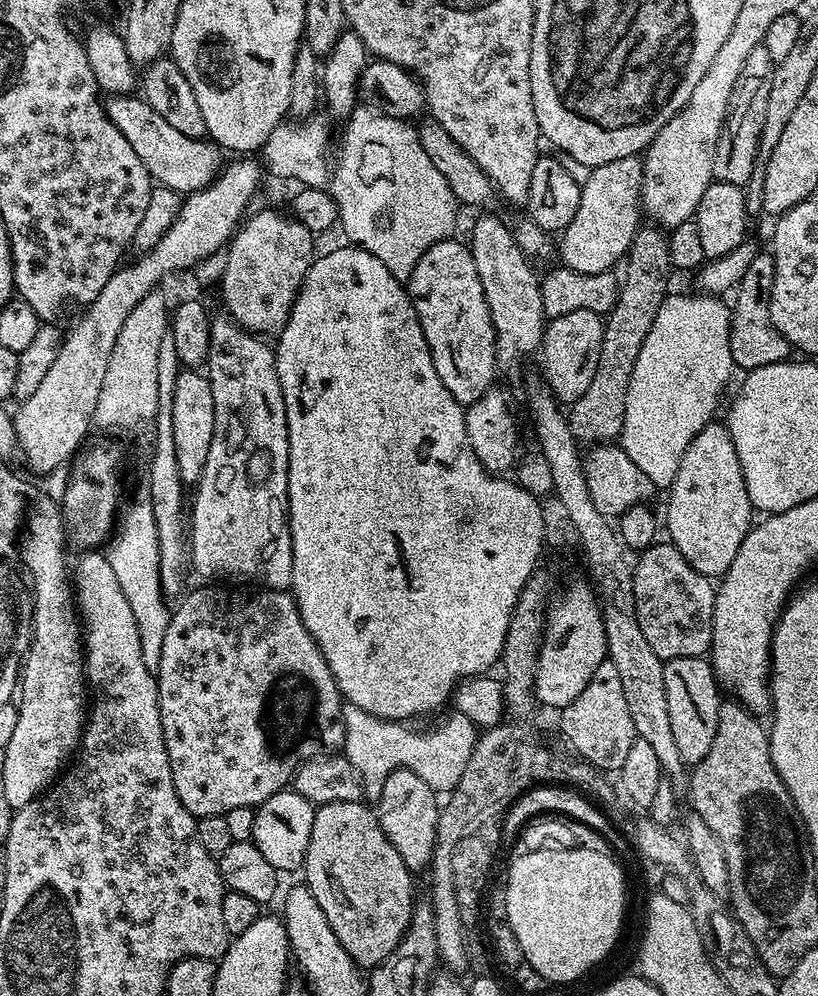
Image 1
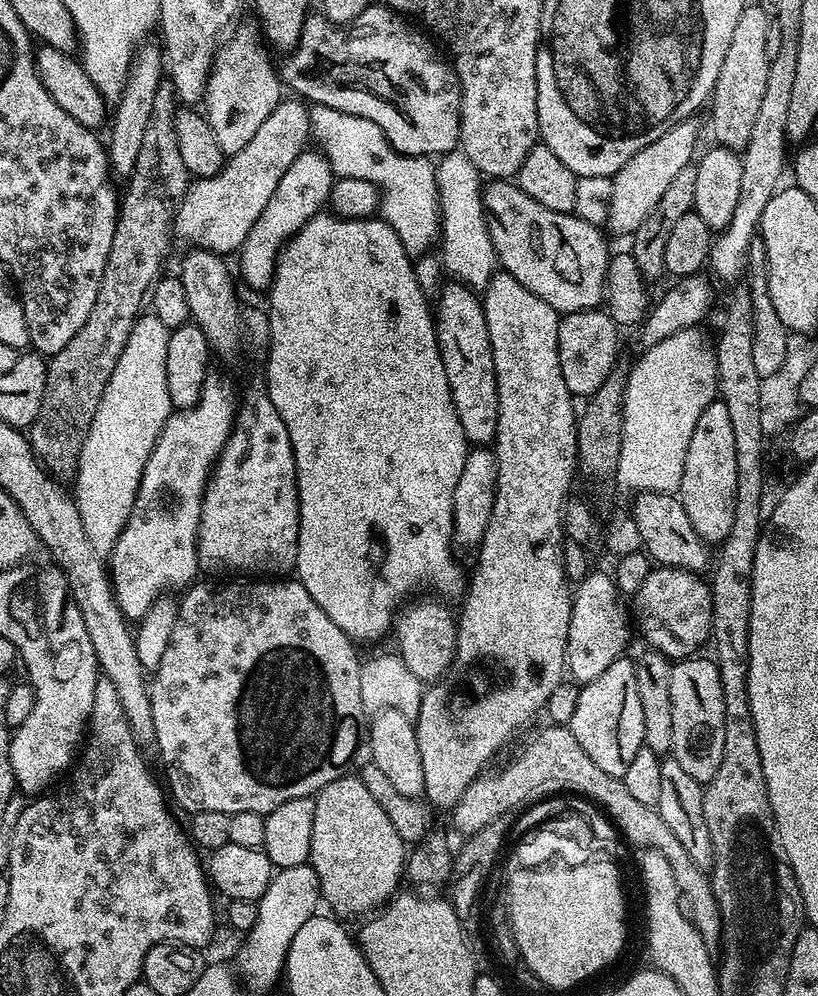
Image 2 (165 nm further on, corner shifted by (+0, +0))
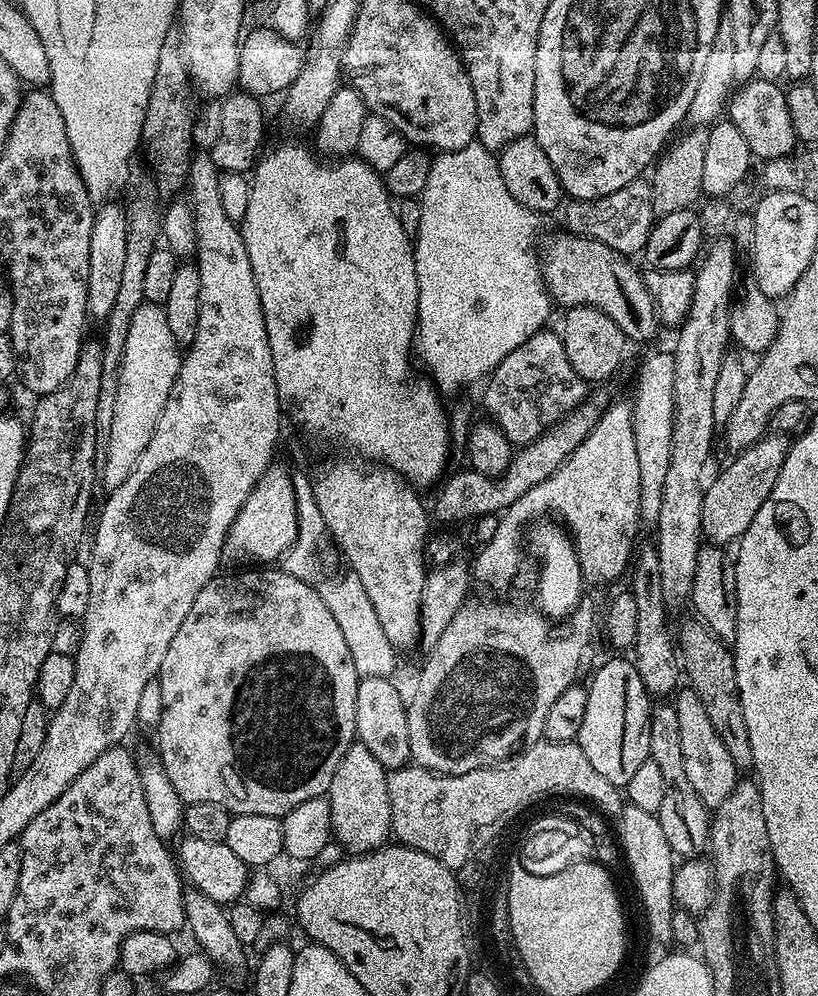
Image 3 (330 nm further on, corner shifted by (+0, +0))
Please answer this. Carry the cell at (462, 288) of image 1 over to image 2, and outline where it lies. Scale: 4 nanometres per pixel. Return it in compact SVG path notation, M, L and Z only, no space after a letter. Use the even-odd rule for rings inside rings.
M448 282L440 292L440 301L434 304L434 320L436 325L436 341L440 343L442 366L446 370L446 378L450 386L452 401L458 414L458 422L462 422L464 437L469 445L488 446L495 441L498 430L498 382L494 370L494 358L490 350L490 334L484 317L484 306L481 297L467 284Z

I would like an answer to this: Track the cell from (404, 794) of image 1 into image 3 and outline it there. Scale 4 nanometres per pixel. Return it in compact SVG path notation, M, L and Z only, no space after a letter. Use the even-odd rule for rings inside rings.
M366 677L358 686L358 702L354 706L356 740L382 762L385 770L403 768L412 760L410 754L410 730L405 697L400 697L393 681L386 677Z

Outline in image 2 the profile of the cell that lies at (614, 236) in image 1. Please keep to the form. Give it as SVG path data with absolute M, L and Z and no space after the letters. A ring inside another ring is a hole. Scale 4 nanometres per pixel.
M689 118L666 130L662 138L638 150L638 154L634 154L634 158L630 158L630 162L626 162L626 166L622 166L622 170L611 177L612 197L609 200L606 221L609 233L612 231L616 236L631 237L657 205L662 194L669 189L670 182L677 178L681 170L693 163L697 155L696 139L700 136L700 128L694 121L695 119Z

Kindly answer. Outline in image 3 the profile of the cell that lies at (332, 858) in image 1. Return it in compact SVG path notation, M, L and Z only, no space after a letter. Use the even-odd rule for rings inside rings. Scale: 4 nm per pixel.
M353 742L342 754L338 770L326 793L330 806L330 822L335 843L343 846L345 853L359 854L383 848L392 836L392 815L390 814L390 794L388 793L388 772L366 750L366 746Z

